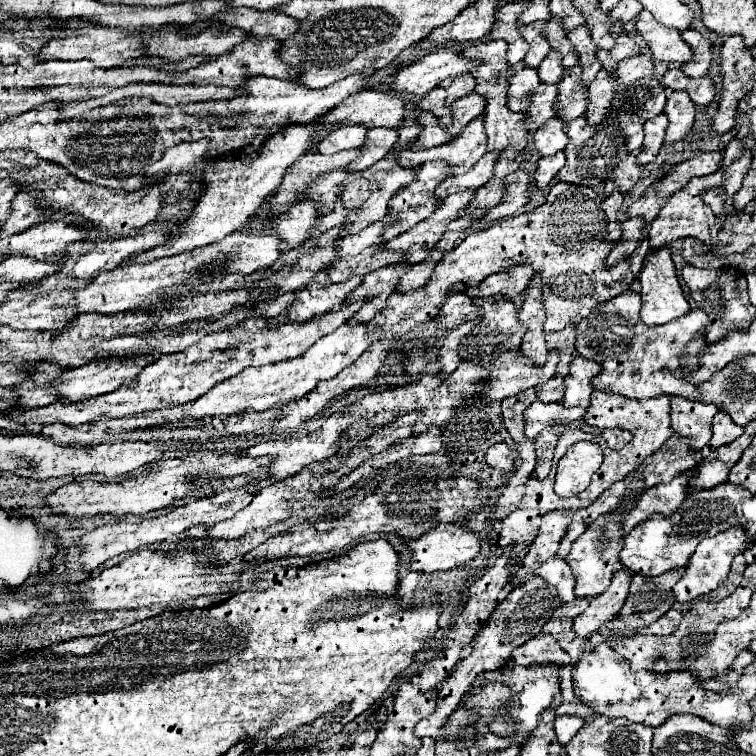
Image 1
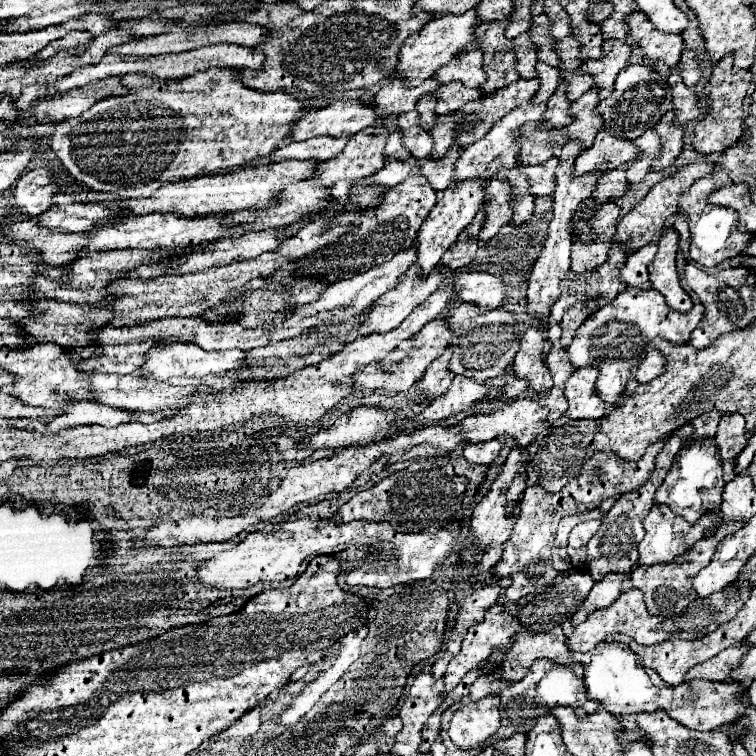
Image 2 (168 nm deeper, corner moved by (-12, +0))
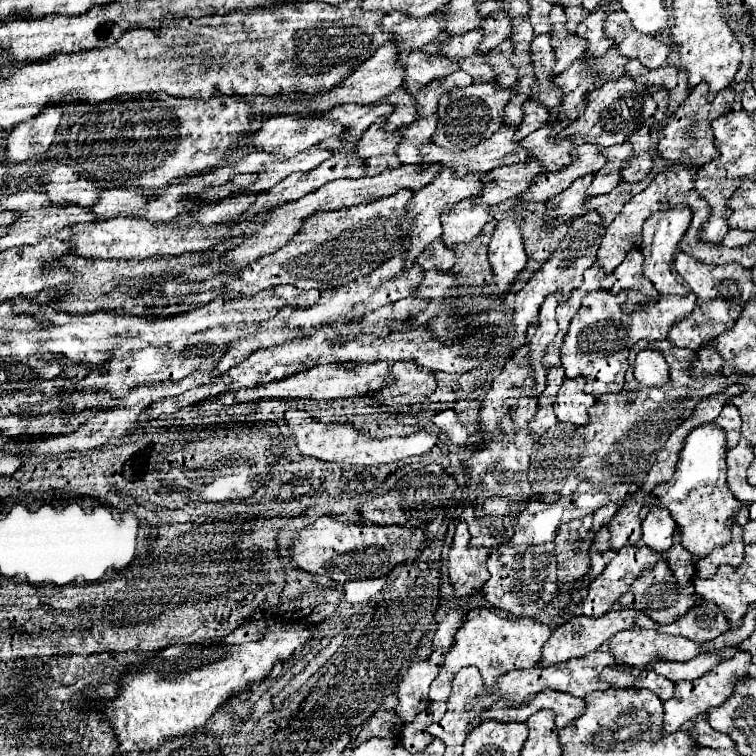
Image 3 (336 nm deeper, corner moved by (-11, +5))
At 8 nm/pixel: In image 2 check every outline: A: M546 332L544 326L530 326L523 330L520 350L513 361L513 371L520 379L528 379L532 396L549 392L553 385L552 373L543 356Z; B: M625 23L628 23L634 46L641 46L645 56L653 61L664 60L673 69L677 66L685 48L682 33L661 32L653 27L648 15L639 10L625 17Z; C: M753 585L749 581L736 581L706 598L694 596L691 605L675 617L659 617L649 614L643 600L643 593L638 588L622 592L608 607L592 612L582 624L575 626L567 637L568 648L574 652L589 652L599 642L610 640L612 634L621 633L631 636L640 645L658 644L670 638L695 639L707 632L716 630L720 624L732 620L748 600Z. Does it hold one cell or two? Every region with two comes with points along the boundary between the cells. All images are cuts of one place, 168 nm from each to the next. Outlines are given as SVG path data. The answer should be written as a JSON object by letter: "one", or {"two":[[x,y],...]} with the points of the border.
{"A":"one","B":"one","C":"one"}

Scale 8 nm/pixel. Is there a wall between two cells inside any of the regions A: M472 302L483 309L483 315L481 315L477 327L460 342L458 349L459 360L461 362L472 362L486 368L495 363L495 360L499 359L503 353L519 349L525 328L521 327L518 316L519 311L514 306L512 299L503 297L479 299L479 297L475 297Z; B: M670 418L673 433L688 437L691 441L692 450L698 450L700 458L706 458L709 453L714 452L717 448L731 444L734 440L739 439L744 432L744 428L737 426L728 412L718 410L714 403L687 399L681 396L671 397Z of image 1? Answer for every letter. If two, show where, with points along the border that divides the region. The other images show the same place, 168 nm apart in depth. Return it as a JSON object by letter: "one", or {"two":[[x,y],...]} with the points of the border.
{"A":"one","B":{"two":[[718,410],[710,421],[710,437],[698,450]]}}

